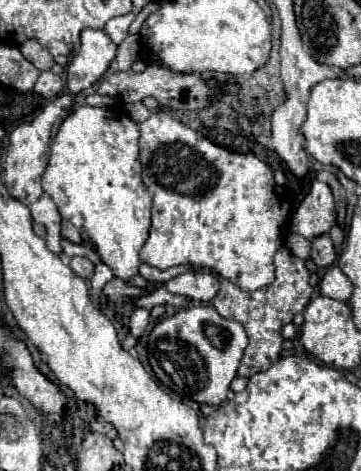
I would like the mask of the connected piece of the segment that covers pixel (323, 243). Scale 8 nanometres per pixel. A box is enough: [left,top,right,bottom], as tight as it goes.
[310,235,336,269]

